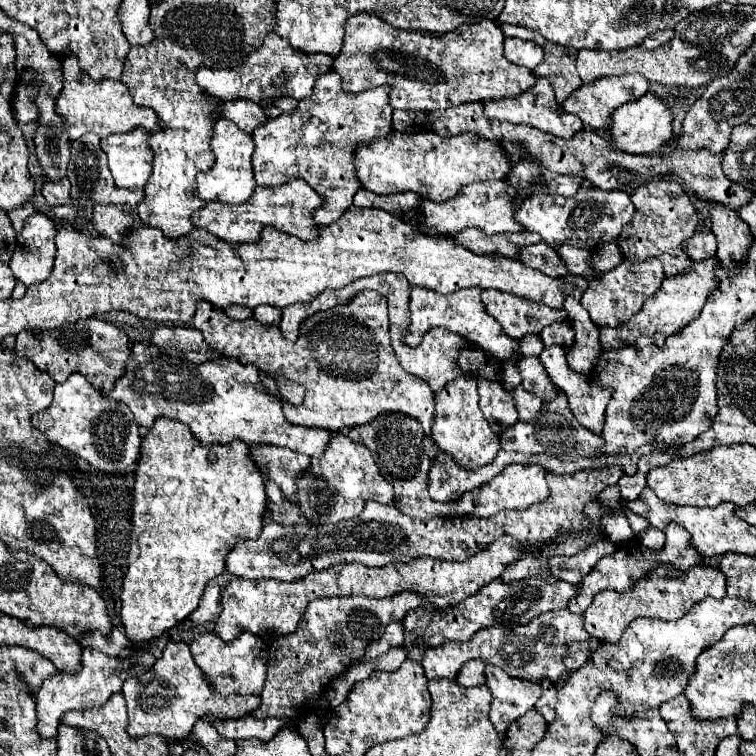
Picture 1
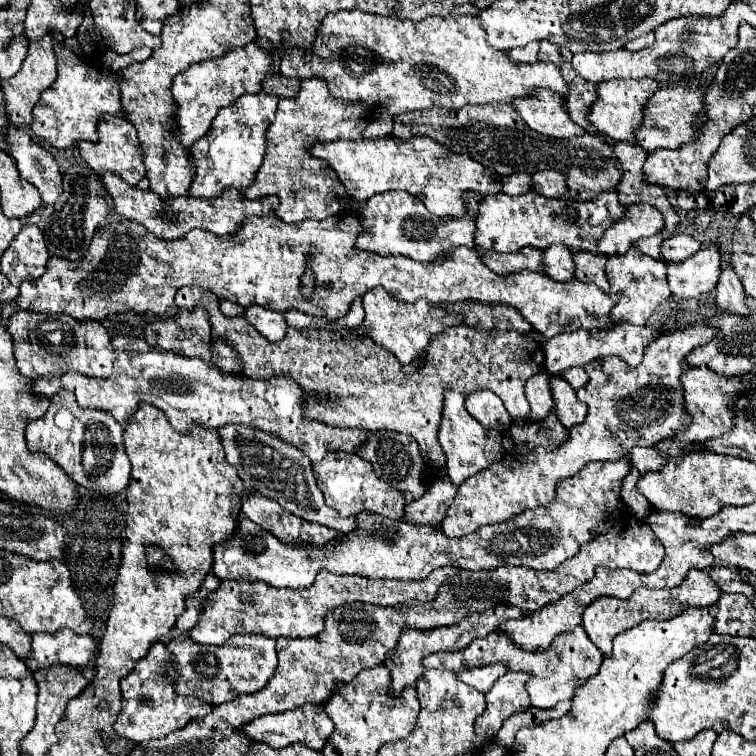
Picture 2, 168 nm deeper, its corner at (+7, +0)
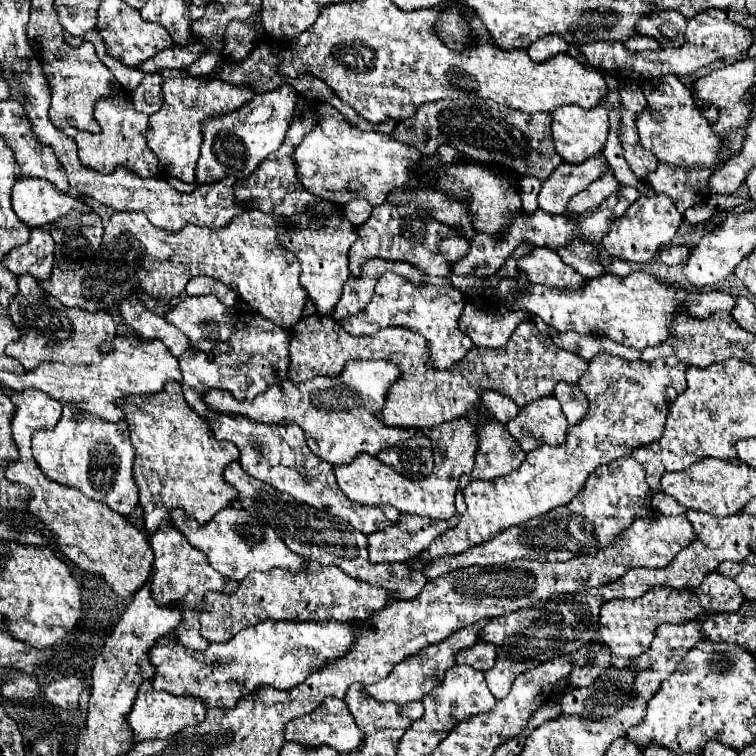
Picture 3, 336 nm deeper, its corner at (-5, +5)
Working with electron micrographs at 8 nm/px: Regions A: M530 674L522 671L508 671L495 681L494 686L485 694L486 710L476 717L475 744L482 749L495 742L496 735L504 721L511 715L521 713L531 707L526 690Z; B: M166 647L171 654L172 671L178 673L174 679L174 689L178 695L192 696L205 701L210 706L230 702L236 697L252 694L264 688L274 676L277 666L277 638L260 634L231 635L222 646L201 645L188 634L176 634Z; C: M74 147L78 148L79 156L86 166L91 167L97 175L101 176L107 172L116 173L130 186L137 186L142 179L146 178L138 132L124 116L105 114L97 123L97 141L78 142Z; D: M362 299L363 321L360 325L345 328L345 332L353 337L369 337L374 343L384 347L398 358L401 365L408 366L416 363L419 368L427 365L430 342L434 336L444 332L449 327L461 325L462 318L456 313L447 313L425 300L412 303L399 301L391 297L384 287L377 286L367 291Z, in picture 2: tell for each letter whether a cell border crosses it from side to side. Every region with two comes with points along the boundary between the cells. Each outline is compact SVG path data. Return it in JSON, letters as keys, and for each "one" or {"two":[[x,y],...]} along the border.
{"A":"one","B":"one","C":"one","D":"one"}

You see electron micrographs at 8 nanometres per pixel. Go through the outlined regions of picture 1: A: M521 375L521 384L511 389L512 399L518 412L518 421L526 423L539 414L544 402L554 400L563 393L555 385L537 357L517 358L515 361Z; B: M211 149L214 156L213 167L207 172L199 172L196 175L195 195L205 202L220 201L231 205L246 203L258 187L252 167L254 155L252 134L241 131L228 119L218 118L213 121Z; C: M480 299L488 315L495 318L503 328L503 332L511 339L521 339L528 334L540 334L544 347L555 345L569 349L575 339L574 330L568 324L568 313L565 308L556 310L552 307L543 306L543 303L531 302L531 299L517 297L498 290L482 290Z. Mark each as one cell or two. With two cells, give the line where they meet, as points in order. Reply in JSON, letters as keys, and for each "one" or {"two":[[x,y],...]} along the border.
{"A":{"two":[[521,384],[525,389],[544,401]]},"B":"one","C":{"two":[[567,322],[555,321],[548,324],[540,333]]}}

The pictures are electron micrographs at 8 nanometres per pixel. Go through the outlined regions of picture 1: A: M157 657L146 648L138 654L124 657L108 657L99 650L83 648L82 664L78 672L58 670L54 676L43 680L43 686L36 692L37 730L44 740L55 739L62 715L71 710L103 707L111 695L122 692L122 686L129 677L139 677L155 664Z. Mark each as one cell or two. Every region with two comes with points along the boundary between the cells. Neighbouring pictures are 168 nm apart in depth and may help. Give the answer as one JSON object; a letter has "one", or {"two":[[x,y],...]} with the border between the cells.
{"A":"one"}

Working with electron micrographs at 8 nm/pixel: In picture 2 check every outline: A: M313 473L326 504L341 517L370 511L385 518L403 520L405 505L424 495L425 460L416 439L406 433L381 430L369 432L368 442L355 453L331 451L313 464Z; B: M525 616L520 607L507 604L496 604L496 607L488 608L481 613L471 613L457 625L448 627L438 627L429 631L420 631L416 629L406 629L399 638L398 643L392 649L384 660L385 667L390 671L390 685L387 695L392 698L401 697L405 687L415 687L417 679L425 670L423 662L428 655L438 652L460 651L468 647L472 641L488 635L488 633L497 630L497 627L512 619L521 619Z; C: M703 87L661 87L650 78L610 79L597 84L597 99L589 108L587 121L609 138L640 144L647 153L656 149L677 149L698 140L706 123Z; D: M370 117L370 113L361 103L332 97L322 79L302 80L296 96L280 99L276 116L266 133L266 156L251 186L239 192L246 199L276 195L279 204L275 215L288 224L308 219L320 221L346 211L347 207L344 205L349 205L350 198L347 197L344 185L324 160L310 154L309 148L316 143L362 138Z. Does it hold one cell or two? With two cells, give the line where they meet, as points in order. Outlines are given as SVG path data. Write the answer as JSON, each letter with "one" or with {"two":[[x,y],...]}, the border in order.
{"A":{"two":[[355,454],[367,460],[385,482],[399,490],[406,503]]},"B":"one","C":{"two":[[661,87],[649,98],[644,107],[642,122],[635,131],[637,143]]},"D":"one"}

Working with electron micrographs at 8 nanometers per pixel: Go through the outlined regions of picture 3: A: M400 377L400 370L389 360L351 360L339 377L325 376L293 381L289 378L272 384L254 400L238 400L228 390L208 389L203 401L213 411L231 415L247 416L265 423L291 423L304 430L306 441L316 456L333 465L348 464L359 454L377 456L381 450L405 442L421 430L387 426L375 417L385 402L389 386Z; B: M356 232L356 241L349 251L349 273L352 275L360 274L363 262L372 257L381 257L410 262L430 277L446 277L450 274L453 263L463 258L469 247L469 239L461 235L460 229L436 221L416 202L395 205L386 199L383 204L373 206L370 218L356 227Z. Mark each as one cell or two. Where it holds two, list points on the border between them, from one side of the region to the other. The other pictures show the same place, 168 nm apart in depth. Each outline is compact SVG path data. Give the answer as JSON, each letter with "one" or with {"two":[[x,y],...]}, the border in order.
{"A":"one","B":{"two":[[461,235],[449,236],[440,244],[441,253],[452,263]]}}

